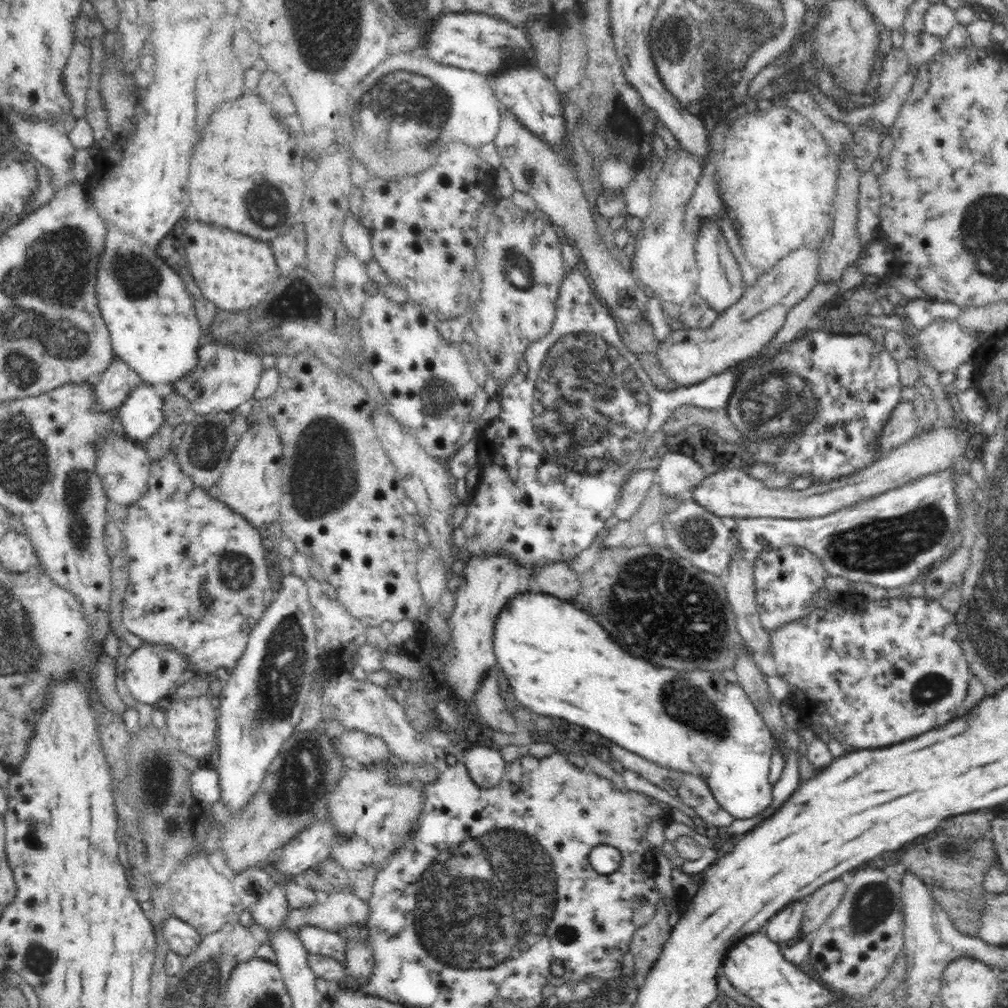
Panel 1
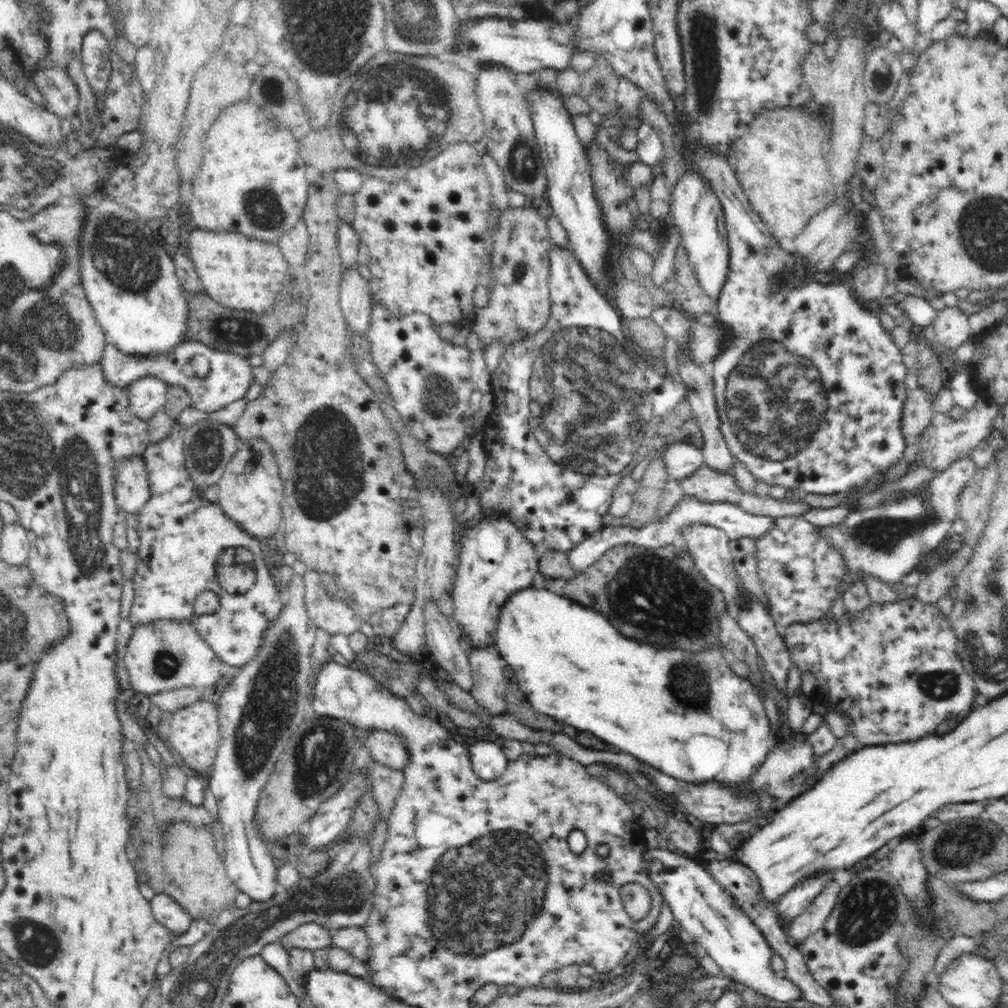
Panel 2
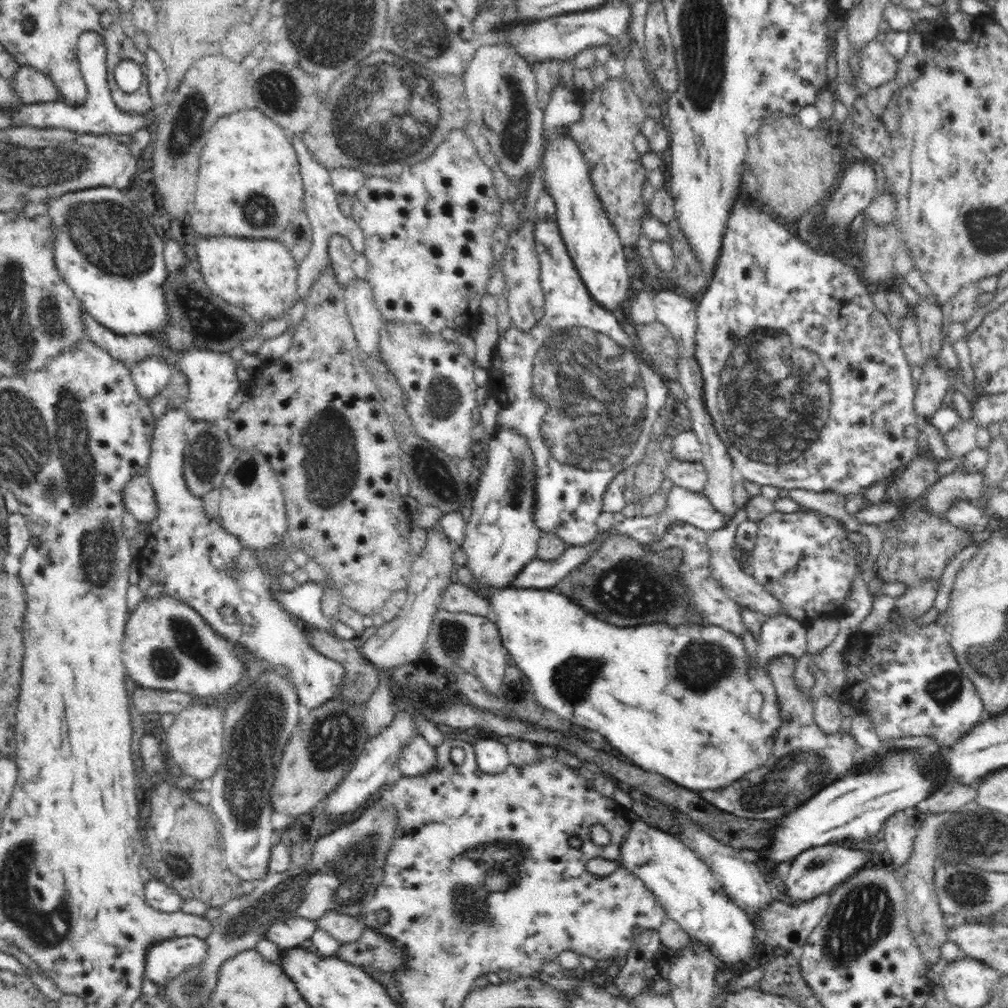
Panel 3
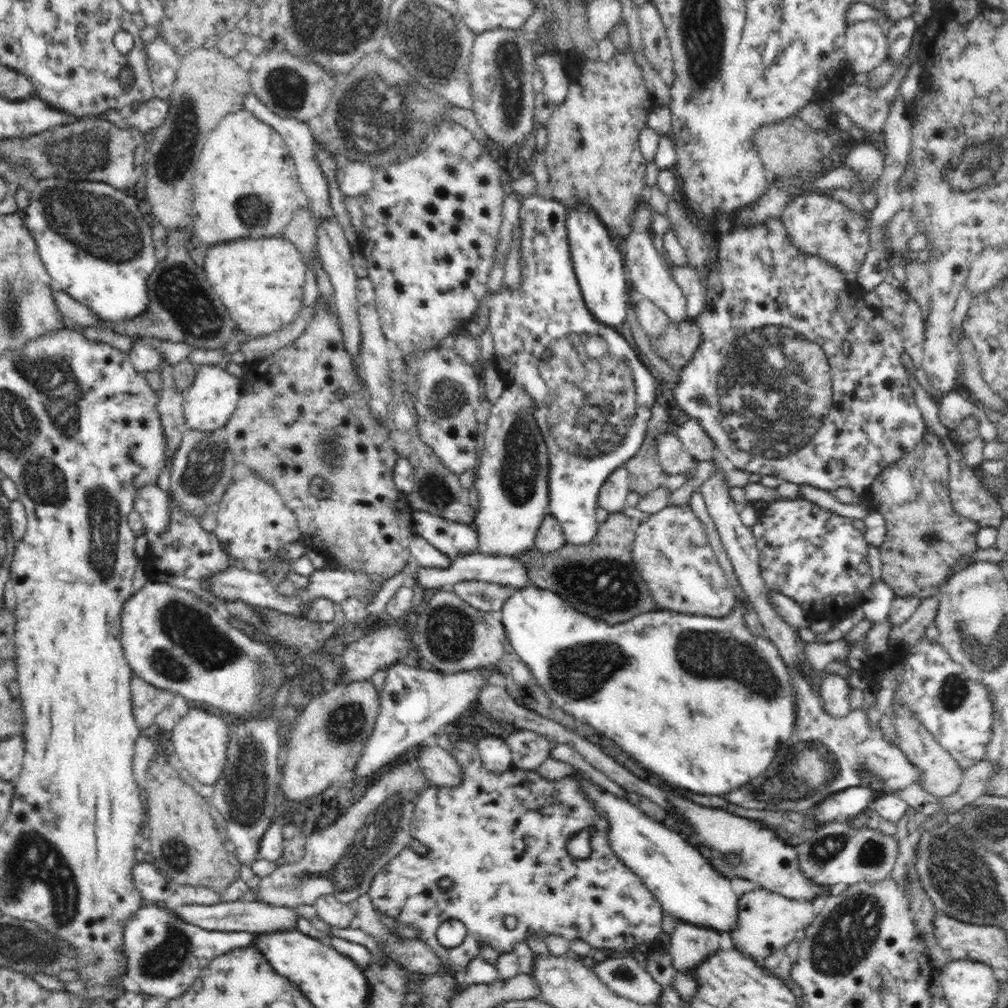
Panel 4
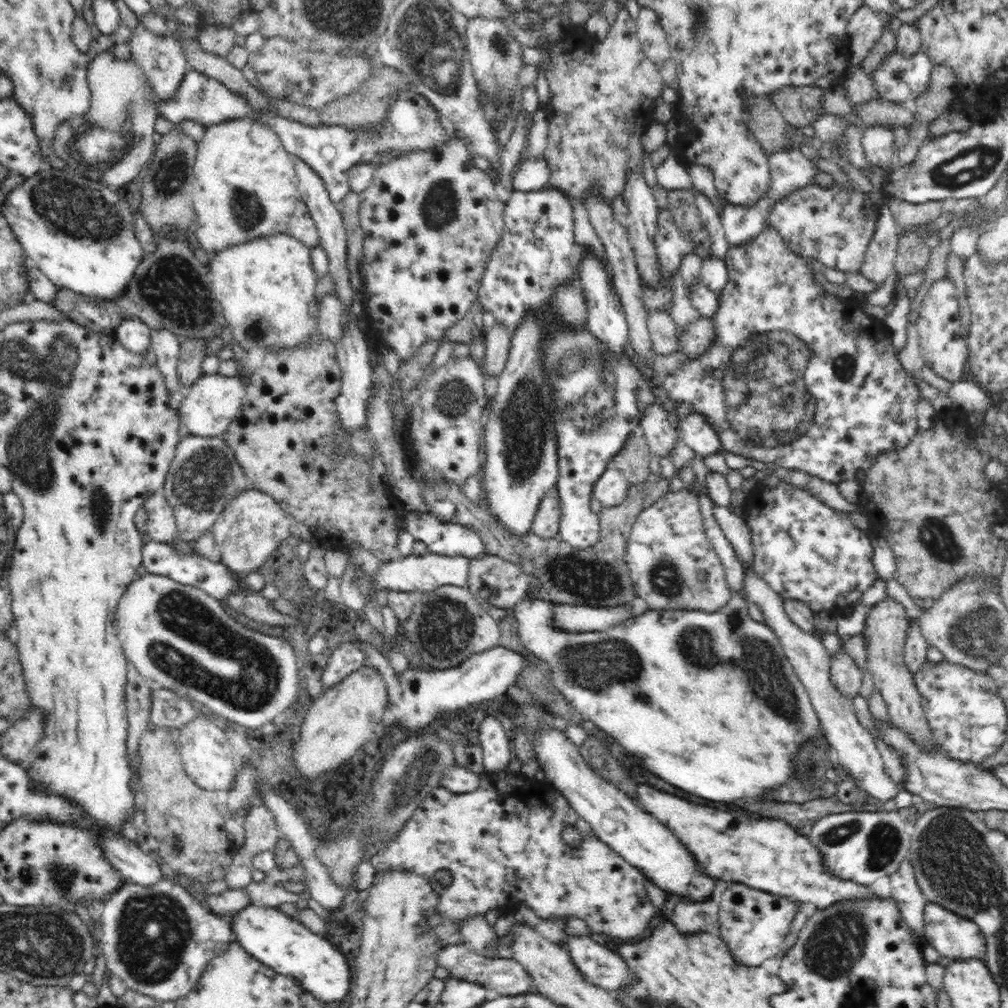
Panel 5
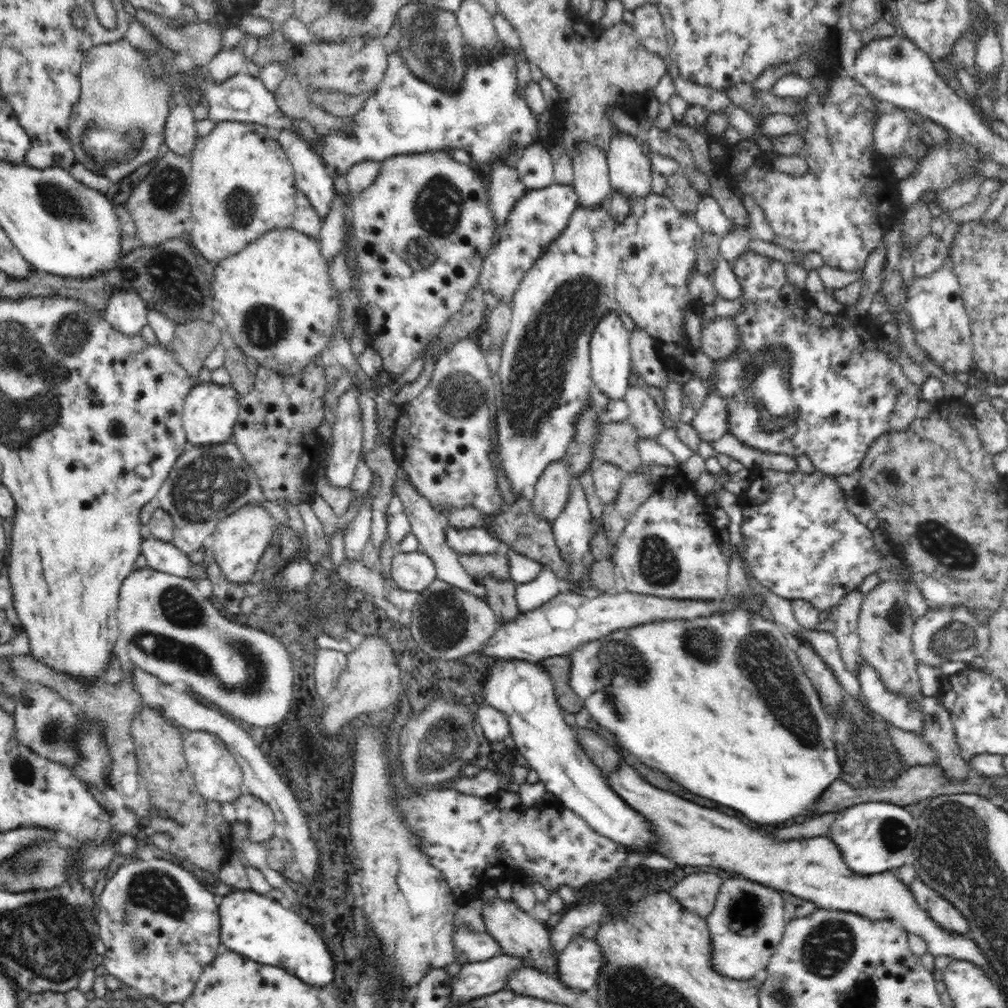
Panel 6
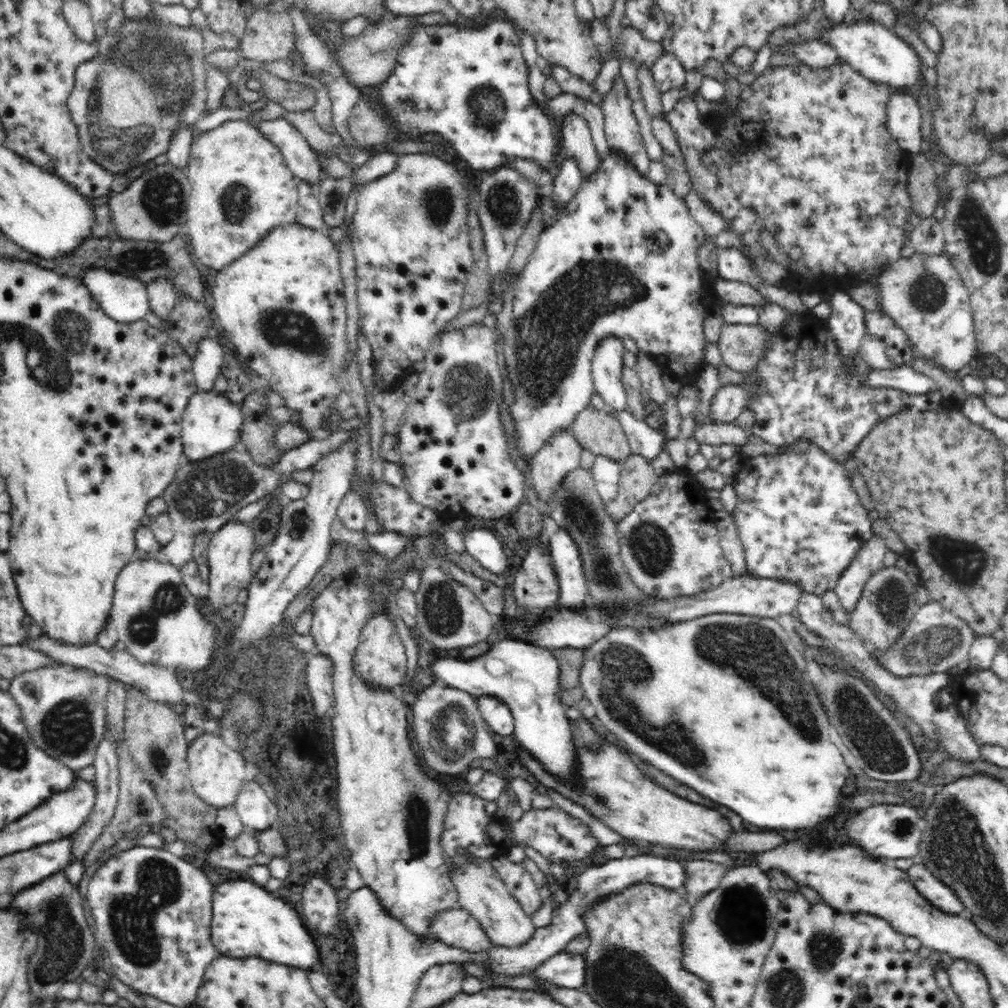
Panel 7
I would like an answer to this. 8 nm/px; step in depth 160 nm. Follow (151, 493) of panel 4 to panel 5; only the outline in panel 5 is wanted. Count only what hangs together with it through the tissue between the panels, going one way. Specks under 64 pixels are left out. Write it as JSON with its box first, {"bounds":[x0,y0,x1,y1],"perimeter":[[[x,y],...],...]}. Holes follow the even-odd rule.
{"bounds":[143,491,177,543],"perimeter":[[[162,491],[150,495],[144,501],[143,507],[148,512],[147,533],[151,540],[172,543],[177,532],[177,524],[174,511]]]}

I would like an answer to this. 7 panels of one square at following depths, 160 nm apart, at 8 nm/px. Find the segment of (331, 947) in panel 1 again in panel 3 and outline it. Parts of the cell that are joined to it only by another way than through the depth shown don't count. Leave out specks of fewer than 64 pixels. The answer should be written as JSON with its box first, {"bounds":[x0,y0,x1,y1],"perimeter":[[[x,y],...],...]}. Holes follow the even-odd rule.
{"bounds":[264,918,317,949],"perimeter":[[[272,918],[270,928],[264,932],[265,938],[276,943],[282,949],[296,948],[312,938],[316,932],[317,923],[307,918]]]}

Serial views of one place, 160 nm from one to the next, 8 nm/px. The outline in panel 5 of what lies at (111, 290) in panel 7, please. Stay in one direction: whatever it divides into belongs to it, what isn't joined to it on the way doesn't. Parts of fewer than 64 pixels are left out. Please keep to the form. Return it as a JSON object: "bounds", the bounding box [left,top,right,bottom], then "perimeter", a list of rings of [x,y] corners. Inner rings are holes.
{"bounds":[113,318,151,354],"perimeter":[[[122,318],[113,334],[128,350],[144,354],[151,344],[151,328],[141,318]]]}

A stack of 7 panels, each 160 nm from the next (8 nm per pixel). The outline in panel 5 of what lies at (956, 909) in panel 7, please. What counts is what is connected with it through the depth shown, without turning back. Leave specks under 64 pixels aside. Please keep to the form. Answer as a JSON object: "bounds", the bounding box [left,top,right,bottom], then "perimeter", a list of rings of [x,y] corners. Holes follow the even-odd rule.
{"bounds":[924,902,986,961],"perimeter":[[[926,902],[924,934],[939,954],[951,961],[982,959],[986,954],[986,941],[978,925],[935,902]]]}

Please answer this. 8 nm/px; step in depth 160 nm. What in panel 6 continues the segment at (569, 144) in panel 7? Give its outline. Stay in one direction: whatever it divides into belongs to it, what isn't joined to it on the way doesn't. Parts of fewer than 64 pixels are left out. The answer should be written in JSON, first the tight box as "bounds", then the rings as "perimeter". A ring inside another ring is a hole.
{"bounds":[571,143,614,206],"perimeter":[[[579,143],[571,155],[574,189],[578,195],[579,206],[600,206],[614,192],[606,153],[590,143]]]}

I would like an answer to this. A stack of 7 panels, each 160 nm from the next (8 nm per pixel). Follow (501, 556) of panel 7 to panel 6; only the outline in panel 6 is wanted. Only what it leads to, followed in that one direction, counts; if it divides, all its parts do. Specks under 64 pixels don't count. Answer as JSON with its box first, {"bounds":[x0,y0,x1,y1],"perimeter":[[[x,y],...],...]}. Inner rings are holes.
{"bounds":[445,525,503,554],"perimeter":[[[448,525],[445,528],[445,536],[449,545],[460,554],[492,554],[503,552],[502,542],[492,536],[486,528],[469,527],[455,528]]]}

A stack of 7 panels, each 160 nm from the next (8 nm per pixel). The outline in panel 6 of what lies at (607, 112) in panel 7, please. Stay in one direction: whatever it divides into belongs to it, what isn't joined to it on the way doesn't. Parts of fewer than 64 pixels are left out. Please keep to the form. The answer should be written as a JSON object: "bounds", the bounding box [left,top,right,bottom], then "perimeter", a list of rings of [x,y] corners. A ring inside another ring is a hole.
{"bounds":[606,132,652,196],"perimeter":[[[619,132],[606,152],[611,188],[628,196],[652,194],[651,160],[642,153],[636,138]]]}

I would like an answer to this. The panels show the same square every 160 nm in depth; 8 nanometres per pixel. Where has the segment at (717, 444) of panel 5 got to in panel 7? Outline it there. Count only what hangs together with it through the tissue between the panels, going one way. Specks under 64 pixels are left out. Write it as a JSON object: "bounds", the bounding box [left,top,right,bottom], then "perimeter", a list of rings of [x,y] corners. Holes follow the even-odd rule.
{"bounds":[704,385,749,422],"perimeter":[[[722,385],[712,399],[709,414],[704,419],[711,422],[736,422],[747,406],[749,394],[744,385]]]}

